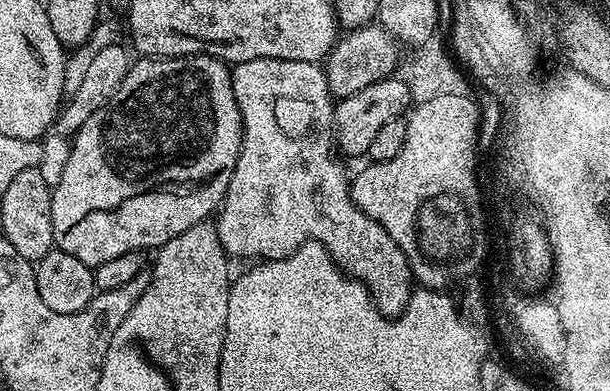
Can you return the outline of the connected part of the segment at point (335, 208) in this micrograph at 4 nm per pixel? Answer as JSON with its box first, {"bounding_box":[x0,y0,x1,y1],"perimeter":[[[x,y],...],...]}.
{"bounding_box":[215,59,411,315],"perimeter":[[[254,59],[231,67],[231,84],[243,122],[243,140],[237,165],[227,176],[229,189],[217,211],[215,228],[224,251],[232,260],[284,259],[312,239],[325,245],[339,270],[358,283],[367,284],[367,291],[382,315],[401,314],[411,300],[411,266],[405,253],[401,253],[401,245],[373,217],[365,214],[351,195],[349,174],[343,168],[344,160],[335,141],[335,103],[327,87],[326,70],[318,63],[305,61]]]}

